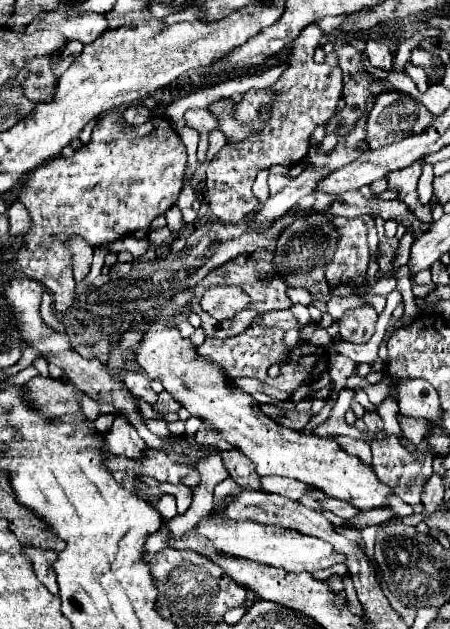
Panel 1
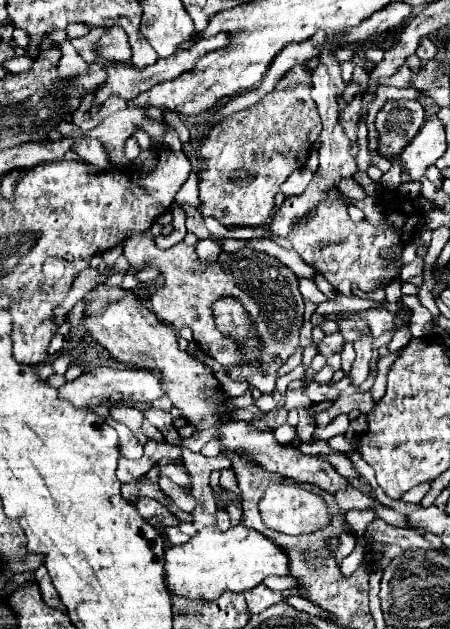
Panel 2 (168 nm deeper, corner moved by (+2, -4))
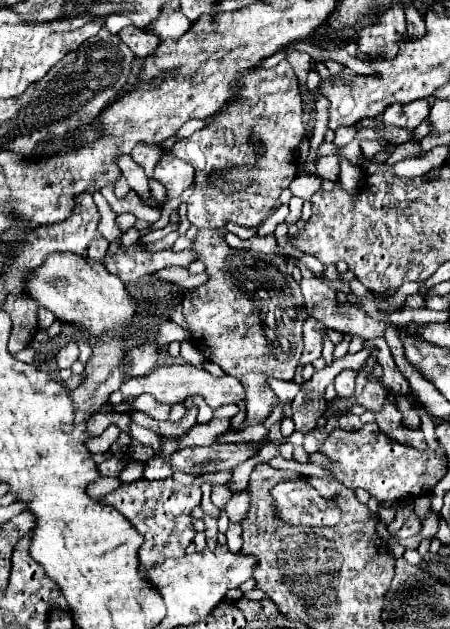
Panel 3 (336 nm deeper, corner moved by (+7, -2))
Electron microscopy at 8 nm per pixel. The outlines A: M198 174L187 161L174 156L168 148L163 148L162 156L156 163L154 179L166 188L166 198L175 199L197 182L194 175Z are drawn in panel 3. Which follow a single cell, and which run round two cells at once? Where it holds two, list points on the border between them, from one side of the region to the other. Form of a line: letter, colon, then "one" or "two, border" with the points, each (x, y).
A: one

